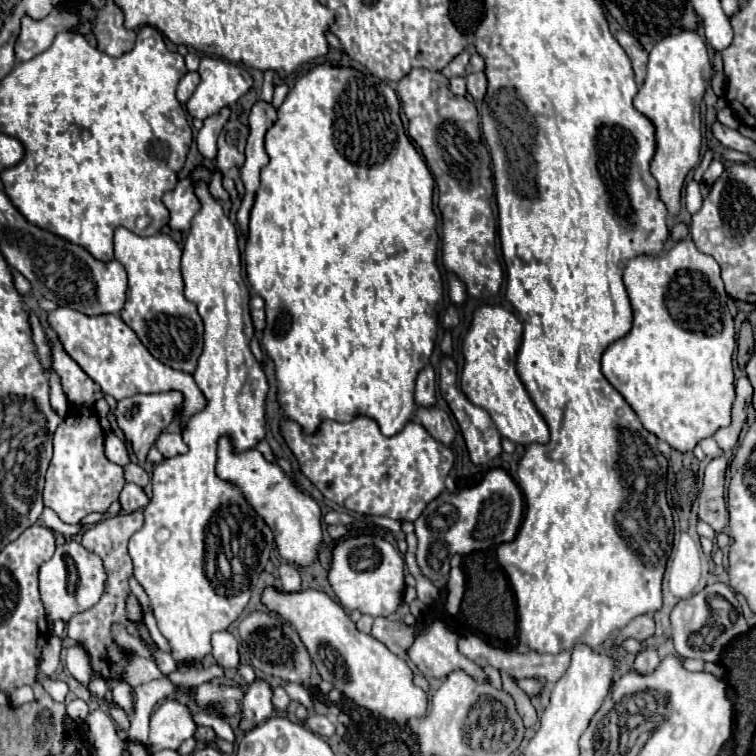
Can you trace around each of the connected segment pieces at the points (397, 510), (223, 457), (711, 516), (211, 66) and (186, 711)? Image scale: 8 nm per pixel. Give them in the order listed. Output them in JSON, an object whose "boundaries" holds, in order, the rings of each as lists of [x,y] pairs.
{"boundaries":[[[[354,416],[350,422],[340,424],[334,420],[326,420],[318,426],[316,432],[306,434],[300,424],[290,418],[280,420],[280,434],[290,446],[292,454],[298,460],[300,472],[324,494],[324,498],[348,508],[356,514],[372,514],[372,516],[388,516],[392,520],[410,520],[414,522],[428,502],[432,502],[444,490],[444,478],[448,476],[454,454],[448,446],[434,440],[428,430],[420,424],[410,420],[398,434],[382,436],[374,418],[368,416]]],[[[226,438],[220,440],[218,446],[218,464],[216,472],[220,478],[230,480],[240,486],[246,500],[254,506],[254,510],[266,520],[266,524],[274,532],[276,548],[280,556],[296,566],[308,566],[318,556],[318,546],[322,542],[322,524],[320,524],[320,506],[314,498],[302,494],[292,480],[280,470],[280,466],[270,464],[258,450],[246,450],[242,454],[232,452],[230,442]]],[[[722,454],[706,466],[704,484],[700,492],[700,510],[698,516],[708,522],[716,532],[722,532],[728,522],[728,508],[724,500],[724,480],[726,480],[728,456]]],[[[204,56],[200,60],[200,84],[186,108],[192,118],[208,118],[220,108],[234,104],[242,94],[252,86],[252,76],[240,70],[236,64],[230,64],[220,58]]],[[[166,698],[150,716],[148,748],[152,754],[164,748],[176,750],[184,740],[194,736],[196,728],[198,726],[194,724],[188,704],[180,702],[178,698]]]]}

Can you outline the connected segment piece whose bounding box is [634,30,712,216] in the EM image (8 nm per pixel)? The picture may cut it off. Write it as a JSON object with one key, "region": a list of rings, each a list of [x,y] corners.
{"region":[[[690,30],[668,36],[650,50],[648,76],[634,98],[634,108],[644,114],[656,130],[656,152],[650,162],[650,174],[658,182],[658,196],[670,216],[676,216],[680,210],[680,192],[686,174],[700,164],[700,102],[706,90],[702,72],[712,72],[708,46],[702,36]]]}

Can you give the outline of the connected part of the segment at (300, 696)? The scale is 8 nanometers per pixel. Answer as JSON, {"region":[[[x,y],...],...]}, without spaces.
{"region":[[[284,682],[282,686],[284,686],[284,690],[288,692],[288,696],[290,696],[292,700],[296,700],[296,702],[304,704],[308,710],[312,710],[312,694],[310,694],[304,686],[292,684],[292,682]]]}

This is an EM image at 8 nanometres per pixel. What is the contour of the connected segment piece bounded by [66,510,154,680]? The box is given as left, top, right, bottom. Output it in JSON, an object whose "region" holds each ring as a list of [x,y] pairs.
{"region":[[[136,510],[132,514],[126,514],[126,512],[120,512],[112,518],[104,518],[100,520],[98,524],[92,524],[84,530],[82,534],[82,546],[94,554],[98,554],[102,560],[104,560],[104,566],[108,570],[108,580],[106,580],[106,592],[104,596],[100,598],[100,602],[96,606],[92,606],[90,610],[74,616],[66,628],[68,628],[68,638],[76,640],[86,652],[88,652],[88,658],[90,658],[90,666],[96,674],[100,674],[102,678],[110,680],[114,676],[122,676],[126,664],[128,664],[128,654],[112,640],[110,636],[110,626],[112,624],[122,624],[126,626],[126,630],[136,636],[144,646],[154,646],[152,640],[144,640],[142,638],[142,632],[140,632],[140,626],[144,626],[144,620],[142,622],[132,622],[128,618],[128,612],[126,612],[126,600],[128,596],[132,594],[130,592],[130,578],[134,574],[132,570],[132,560],[130,560],[130,554],[128,554],[128,540],[134,532],[138,532],[144,524],[144,514],[142,510]]]}

